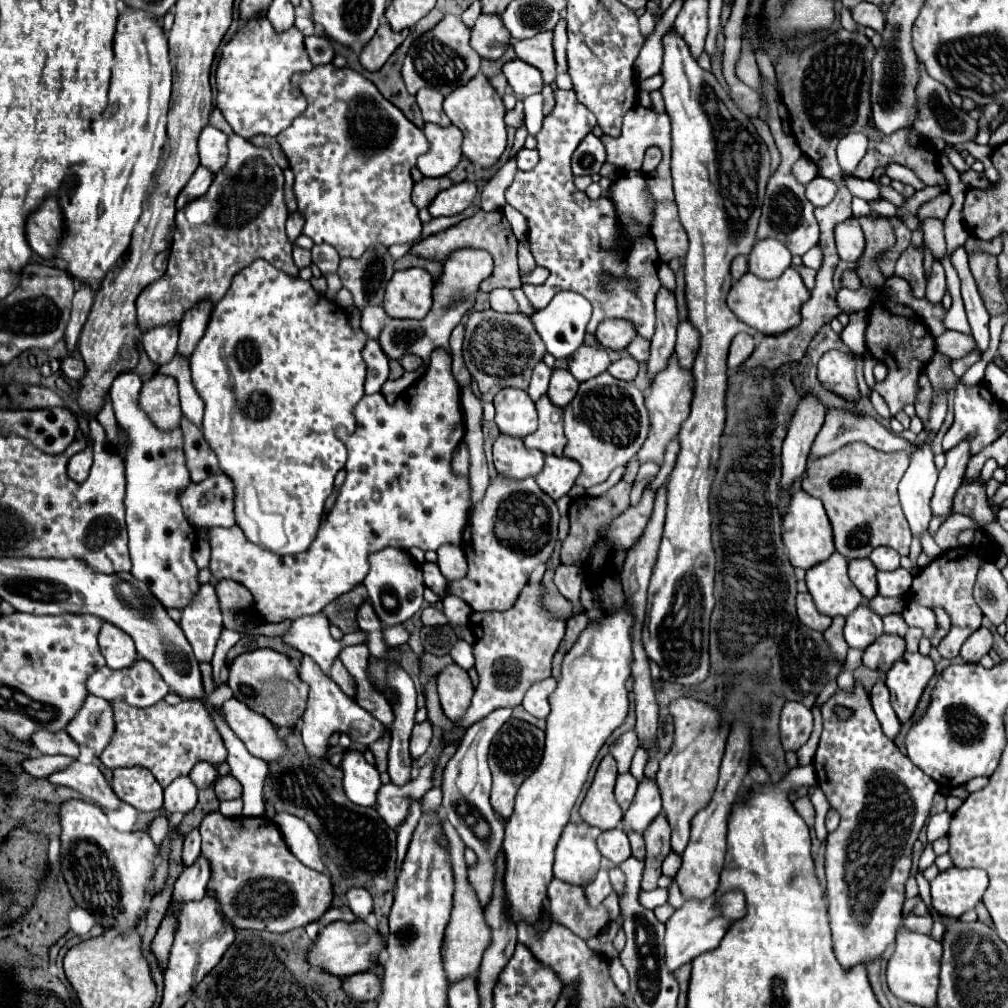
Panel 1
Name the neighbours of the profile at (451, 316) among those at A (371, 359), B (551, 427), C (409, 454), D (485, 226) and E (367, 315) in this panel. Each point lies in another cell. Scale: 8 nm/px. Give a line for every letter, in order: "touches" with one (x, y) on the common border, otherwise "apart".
A: touches (382, 350)
B: apart
C: touches (435, 350)
D: touches (480, 249)
E: touches (382, 328)

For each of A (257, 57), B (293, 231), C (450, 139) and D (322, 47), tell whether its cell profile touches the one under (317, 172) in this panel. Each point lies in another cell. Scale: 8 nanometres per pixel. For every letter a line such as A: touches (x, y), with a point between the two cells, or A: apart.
A: touches (301, 94)
B: touches (303, 220)
C: touches (428, 146)
D: touches (322, 63)

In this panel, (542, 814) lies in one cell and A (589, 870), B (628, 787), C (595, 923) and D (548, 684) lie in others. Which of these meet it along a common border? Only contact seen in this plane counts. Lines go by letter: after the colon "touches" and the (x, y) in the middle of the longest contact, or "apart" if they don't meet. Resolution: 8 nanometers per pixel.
A: touches (556, 848)
B: apart
C: touches (546, 893)
D: touches (548, 698)

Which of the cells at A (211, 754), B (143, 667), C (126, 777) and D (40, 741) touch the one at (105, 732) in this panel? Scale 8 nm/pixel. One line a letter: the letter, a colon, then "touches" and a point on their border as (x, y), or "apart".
A: touches (114, 728)
B: touches (99, 697)
C: apart
D: touches (71, 737)

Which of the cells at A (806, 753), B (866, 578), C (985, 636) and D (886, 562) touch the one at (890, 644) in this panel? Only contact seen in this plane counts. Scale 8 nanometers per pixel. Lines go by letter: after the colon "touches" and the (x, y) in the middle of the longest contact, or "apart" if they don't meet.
A: apart
B: apart
C: apart
D: apart

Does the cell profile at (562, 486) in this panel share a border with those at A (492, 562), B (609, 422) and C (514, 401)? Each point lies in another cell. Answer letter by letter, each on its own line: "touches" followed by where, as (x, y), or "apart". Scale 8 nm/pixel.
A: touches (542, 489)
B: touches (578, 463)
C: apart

